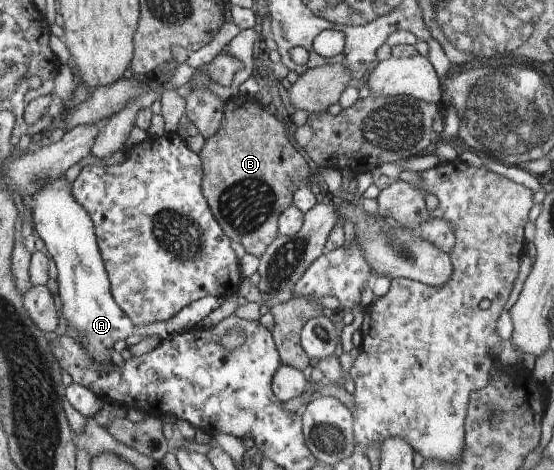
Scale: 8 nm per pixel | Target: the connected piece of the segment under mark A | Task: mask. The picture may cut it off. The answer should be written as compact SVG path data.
M61 176L55 181L51 181L37 195L31 197L27 204L32 209L31 225L33 231L44 241L48 254L53 257L58 269L59 299L63 304L61 307L63 316L68 326L73 330L73 337L79 340L82 346L92 355L92 358L98 362L111 364L109 349L114 347L117 340L126 339L129 335L139 334L146 337L155 334L164 339L171 334L180 334L191 329L189 325L191 322L195 323L196 327L200 326L201 321L225 301L225 297L207 295L207 297L197 299L197 303L185 305L179 314L166 322L137 326L129 319L128 314L120 307L120 304L116 302L115 297L112 295L112 284L108 278L107 268L104 266L103 256L100 254L95 223L85 207L74 198L72 184L69 183L69 180L65 176Z

